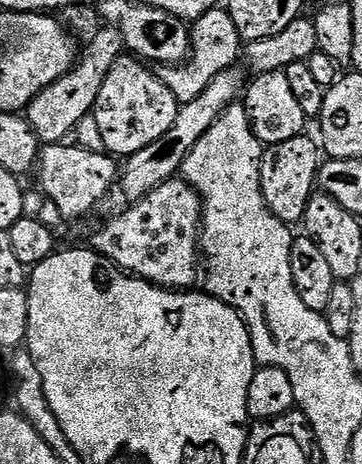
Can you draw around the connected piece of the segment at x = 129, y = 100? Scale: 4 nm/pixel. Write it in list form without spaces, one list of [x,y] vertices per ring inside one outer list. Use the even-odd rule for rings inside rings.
[[[122,57],[109,69],[107,79],[101,85],[93,118],[103,138],[102,146],[112,156],[130,157],[145,149],[145,145],[153,145],[157,137],[165,137],[165,133],[169,133],[173,121],[177,121],[180,106],[169,85],[162,83],[158,74],[146,62],[135,57]]]

